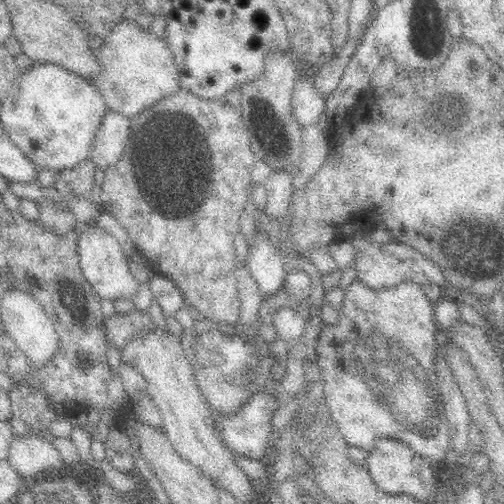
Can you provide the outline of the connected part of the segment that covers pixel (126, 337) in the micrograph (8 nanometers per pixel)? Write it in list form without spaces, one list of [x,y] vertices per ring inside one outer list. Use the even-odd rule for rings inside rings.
[[[136,309],[126,314],[114,312],[105,317],[102,328],[105,348],[121,351],[134,335],[151,329],[151,318],[146,311]]]

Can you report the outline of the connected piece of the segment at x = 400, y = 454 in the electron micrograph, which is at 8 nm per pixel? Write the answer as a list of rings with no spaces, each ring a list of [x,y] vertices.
[[[393,439],[376,440],[376,446],[364,459],[364,467],[368,470],[375,486],[388,495],[406,494],[416,502],[423,502],[432,494],[438,492],[438,467],[422,460],[422,455],[416,453],[408,444]]]

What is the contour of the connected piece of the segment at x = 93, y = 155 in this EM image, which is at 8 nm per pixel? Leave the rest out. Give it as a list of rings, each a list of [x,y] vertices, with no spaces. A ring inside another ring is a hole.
[[[107,110],[90,152],[90,160],[98,169],[104,171],[118,164],[128,146],[130,128],[132,124],[128,118]]]

